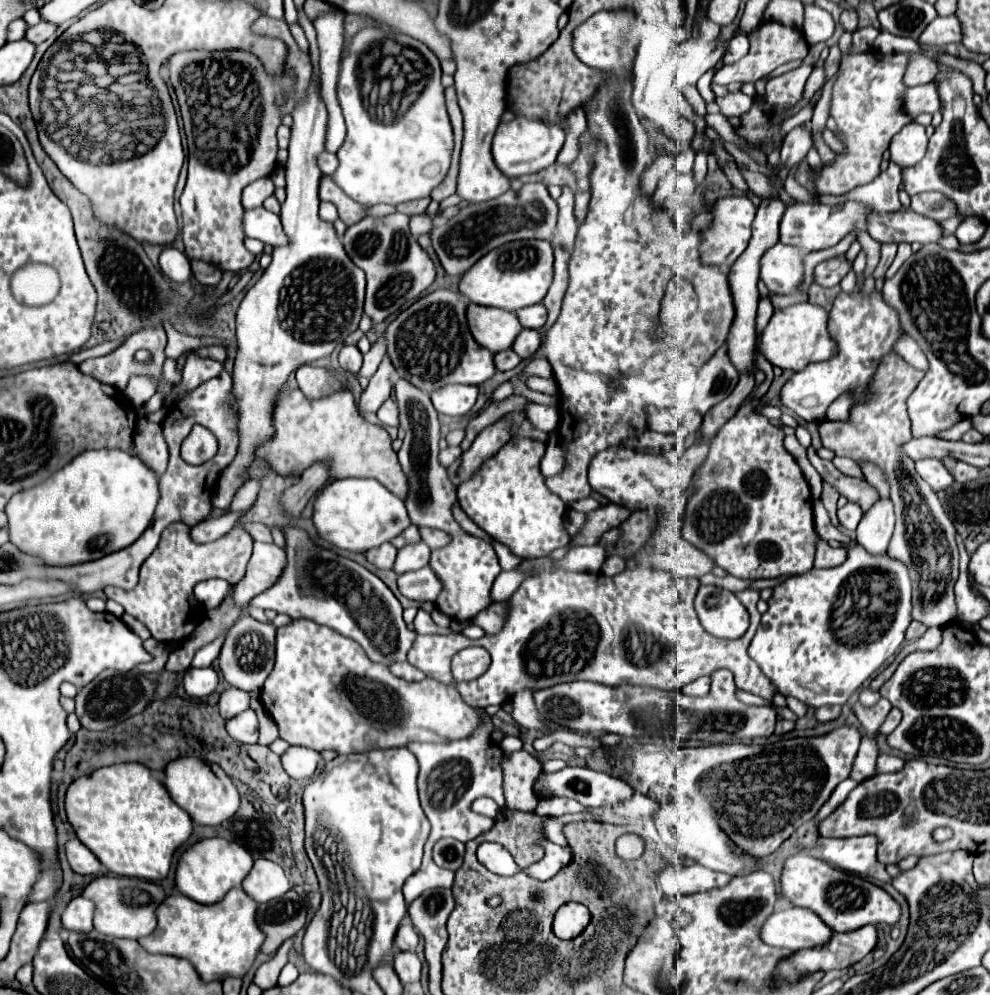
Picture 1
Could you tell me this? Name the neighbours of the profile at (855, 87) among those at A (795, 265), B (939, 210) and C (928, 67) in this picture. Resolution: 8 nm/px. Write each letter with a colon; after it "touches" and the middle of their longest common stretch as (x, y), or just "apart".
A: apart
B: apart
C: touches (905, 71)

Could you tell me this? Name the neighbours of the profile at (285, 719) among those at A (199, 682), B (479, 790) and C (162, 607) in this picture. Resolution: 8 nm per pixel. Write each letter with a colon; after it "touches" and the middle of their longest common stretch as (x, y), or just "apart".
A: apart
B: touches (447, 740)
C: apart

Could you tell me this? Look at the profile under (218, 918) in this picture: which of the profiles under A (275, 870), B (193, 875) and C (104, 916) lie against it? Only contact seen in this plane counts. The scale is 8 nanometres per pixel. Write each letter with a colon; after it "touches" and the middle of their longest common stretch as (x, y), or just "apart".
A: touches (249, 895)
B: touches (205, 903)
C: touches (156, 920)

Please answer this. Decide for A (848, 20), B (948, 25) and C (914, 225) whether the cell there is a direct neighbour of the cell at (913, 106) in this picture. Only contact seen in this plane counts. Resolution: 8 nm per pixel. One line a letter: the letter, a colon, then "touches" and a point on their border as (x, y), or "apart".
A: apart
B: apart
C: apart

